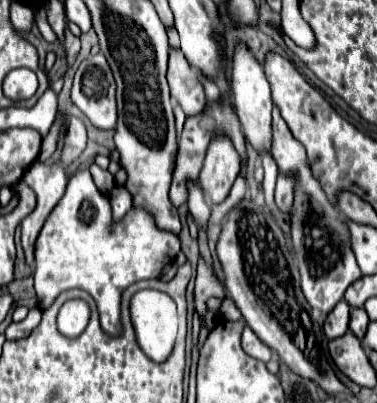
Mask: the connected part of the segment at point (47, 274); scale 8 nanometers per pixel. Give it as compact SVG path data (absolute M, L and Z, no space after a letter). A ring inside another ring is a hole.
M91 166L89 170L91 172L79 170L69 180L63 200L53 208L37 236L33 274L37 306L39 310L47 310L61 292L71 288L87 290L97 302L103 332L109 336L121 336L123 290L139 280L157 278L165 264L175 260L181 246L175 234L157 228L153 216L145 208L131 208L119 222L113 222L111 202L105 194L115 188L115 176L99 166Z

